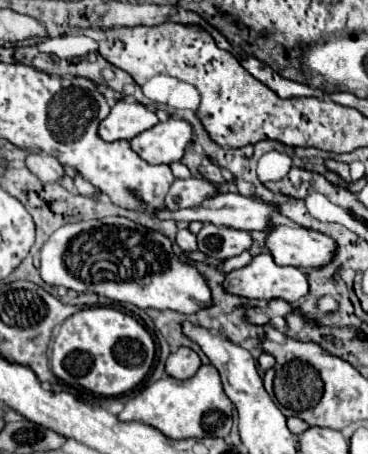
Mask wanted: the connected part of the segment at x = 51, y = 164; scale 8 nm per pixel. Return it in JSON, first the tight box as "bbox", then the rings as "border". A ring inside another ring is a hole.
{"bbox":[25,153,63,183],"border":[[[31,153],[31,155],[27,155],[25,165],[27,165],[27,169],[31,173],[35,173],[45,183],[55,183],[63,175],[61,163],[53,155],[47,155],[47,153]]]}

